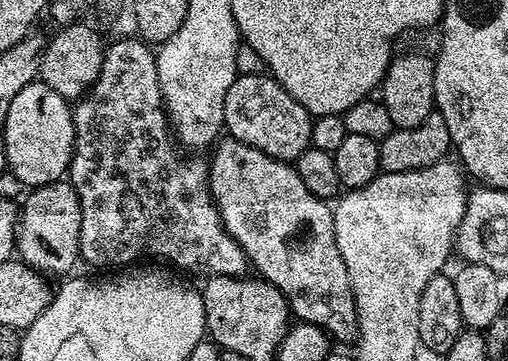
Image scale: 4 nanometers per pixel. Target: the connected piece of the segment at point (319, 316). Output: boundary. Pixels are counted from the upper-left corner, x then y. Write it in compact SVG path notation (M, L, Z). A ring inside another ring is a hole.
M221 137L212 152L208 162L208 187L212 202L226 232L230 232L242 252L246 252L251 269L284 294L289 311L299 321L322 327L335 341L337 338L340 342L355 343L358 331L354 292L350 288L350 276L346 276L346 264L342 264L342 254L338 252L334 240L333 207L325 199L316 198L314 192L302 184L302 176L298 176L295 165L266 156L258 152L258 148L250 148L237 138Z

